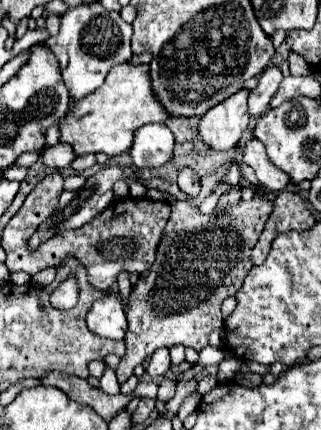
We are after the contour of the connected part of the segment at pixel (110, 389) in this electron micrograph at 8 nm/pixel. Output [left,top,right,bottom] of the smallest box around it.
[100,368,120,394]

